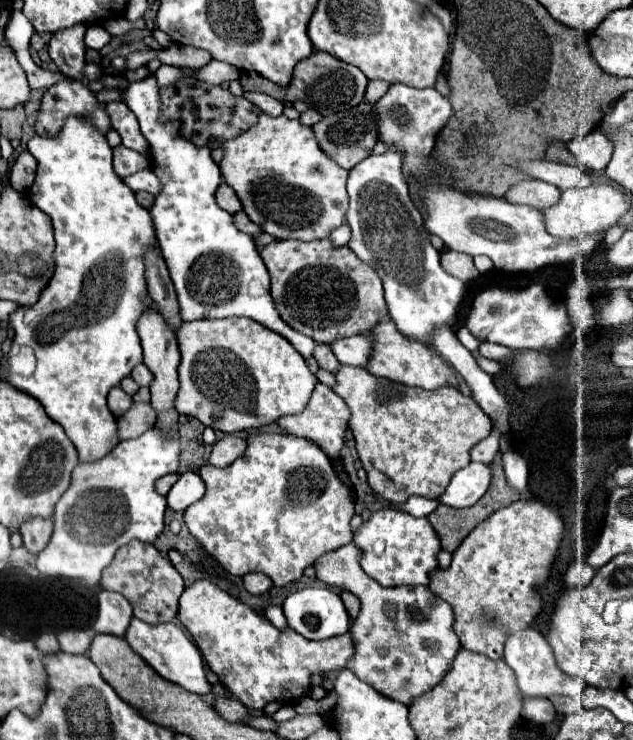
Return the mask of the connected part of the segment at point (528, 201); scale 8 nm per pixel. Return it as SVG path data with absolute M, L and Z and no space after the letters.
M523 179L513 187L509 187L503 199L509 203L521 203L521 205L531 205L535 209L545 209L557 203L559 195L561 189L553 187L551 183L537 181L537 179Z

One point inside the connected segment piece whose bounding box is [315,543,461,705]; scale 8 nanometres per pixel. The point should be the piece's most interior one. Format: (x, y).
(404, 640)

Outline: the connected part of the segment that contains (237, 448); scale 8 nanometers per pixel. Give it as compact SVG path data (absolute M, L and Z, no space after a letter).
M227 435L223 437L221 441L217 441L213 445L213 451L211 451L211 457L209 457L209 465L215 465L215 467L227 467L231 465L237 457L241 457L245 453L245 439L239 439L239 437L233 437L233 435Z

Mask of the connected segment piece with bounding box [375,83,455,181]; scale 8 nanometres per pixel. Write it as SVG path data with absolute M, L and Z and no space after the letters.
M391 85L385 97L375 105L381 115L379 123L379 141L393 143L395 151L405 153L405 179L409 177L431 177L431 171L441 171L441 165L429 163L429 155L435 147L435 135L449 123L449 117L455 115L449 99L443 97L437 89L415 89L407 85Z

